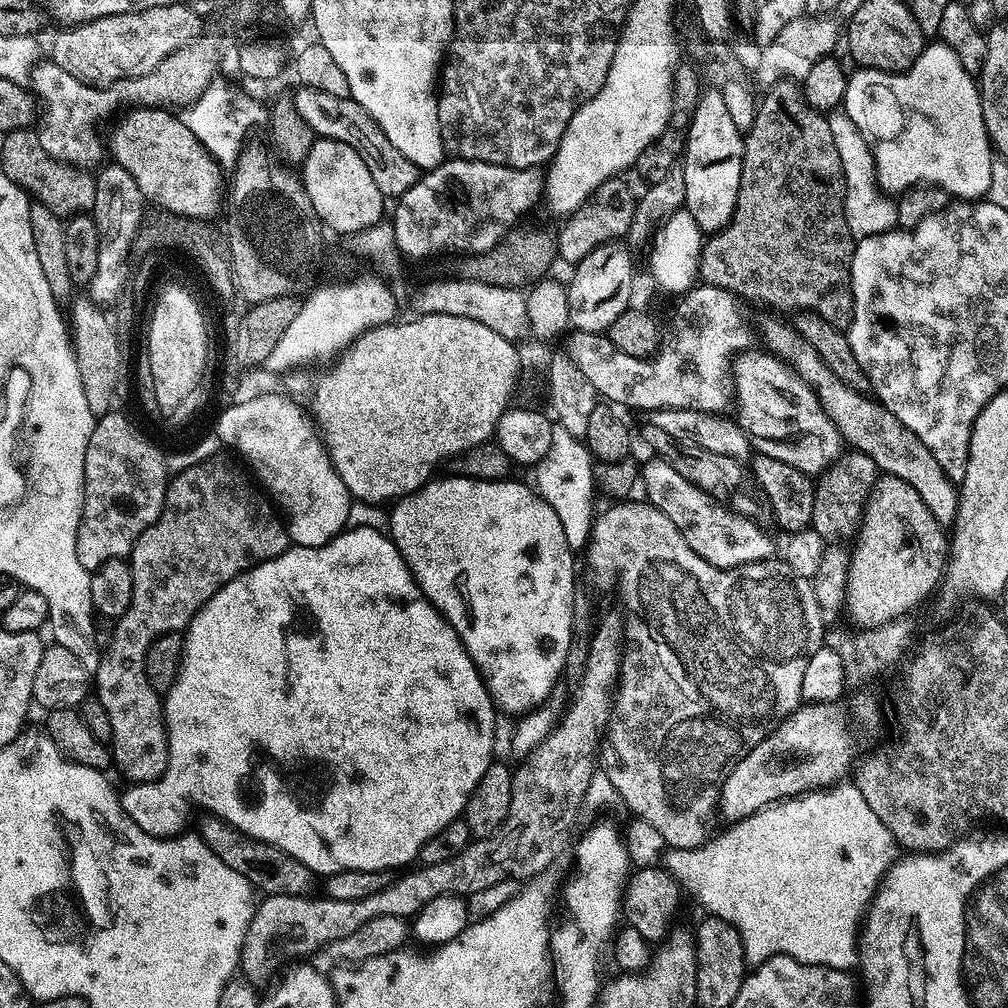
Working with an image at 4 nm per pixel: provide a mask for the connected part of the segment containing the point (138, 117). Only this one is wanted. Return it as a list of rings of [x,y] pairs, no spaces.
[[[136,106],[116,126],[112,136],[113,161],[123,166],[134,182],[138,183],[140,193],[148,201],[180,218],[180,160],[190,160],[196,152],[194,134],[184,125],[181,117],[176,117],[169,109],[160,106]]]

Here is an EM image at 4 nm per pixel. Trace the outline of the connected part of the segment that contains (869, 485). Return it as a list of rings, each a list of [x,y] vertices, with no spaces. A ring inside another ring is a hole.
[[[855,450],[845,451],[840,459],[830,465],[826,471],[821,472],[815,481],[816,497],[810,528],[832,546],[839,545],[836,544],[839,540],[851,541],[860,531],[860,521],[864,518],[868,495],[872,492],[877,479],[878,469],[870,457]]]

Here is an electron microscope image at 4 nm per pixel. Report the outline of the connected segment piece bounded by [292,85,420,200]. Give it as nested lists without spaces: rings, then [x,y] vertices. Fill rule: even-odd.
[[[304,85],[297,89],[292,99],[298,116],[311,128],[315,137],[345,142],[354,150],[358,150],[358,154],[361,154],[362,160],[366,162],[374,182],[377,183],[378,190],[382,192],[385,199],[399,199],[419,179],[419,169],[416,169],[405,155],[400,154],[391,145],[386,134],[382,133],[381,127],[370,118],[366,110],[363,110],[355,99],[350,96],[335,97]]]

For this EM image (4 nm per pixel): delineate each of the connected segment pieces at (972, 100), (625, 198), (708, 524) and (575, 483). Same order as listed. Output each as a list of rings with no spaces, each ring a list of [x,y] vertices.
[[[932,43],[925,46],[920,57],[902,72],[857,67],[848,77],[842,111],[857,127],[873,154],[876,182],[881,193],[903,194],[917,186],[931,186],[947,192],[957,201],[976,202],[988,195],[994,163],[994,149],[988,141],[986,122],[982,118],[980,89],[950,45]]]
[[[624,178],[608,180],[596,192],[589,196],[576,212],[571,213],[563,221],[560,228],[560,236],[555,237],[556,251],[559,259],[565,260],[568,266],[575,266],[590,250],[594,250],[599,244],[605,244],[607,240],[620,240],[629,235],[632,227],[632,215],[636,212],[636,200],[628,189]]]
[[[653,459],[642,468],[642,488],[644,484],[647,503],[662,510],[662,514],[678,526],[694,554],[716,568],[743,568],[745,564],[767,561],[772,552],[772,540],[755,524],[753,517],[744,516],[727,503],[717,502],[703,489],[682,478],[664,459]]]
[[[559,426],[552,429],[550,450],[546,450],[546,458],[535,465],[536,481],[534,487],[547,504],[556,504],[554,514],[562,528],[568,528],[564,541],[573,550],[583,549],[590,539],[590,531],[594,519],[592,512],[592,492],[594,457],[588,451],[588,445],[581,437],[570,434]]]

